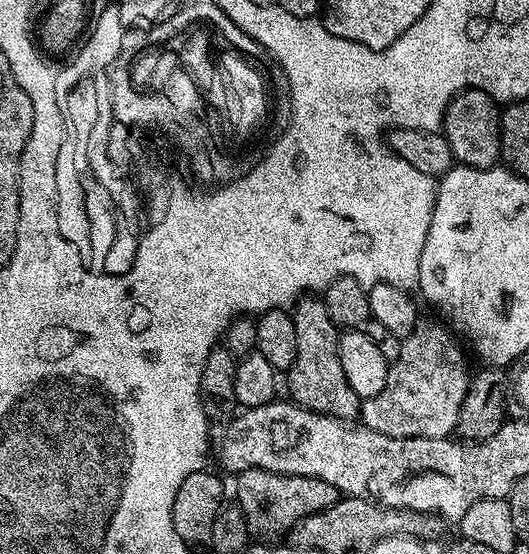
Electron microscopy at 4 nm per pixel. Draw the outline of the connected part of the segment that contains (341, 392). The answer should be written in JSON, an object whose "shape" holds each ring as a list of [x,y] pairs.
{"shape":[[[308,294],[296,301],[291,309],[294,322],[294,338],[298,338],[298,350],[294,362],[288,367],[288,392],[291,403],[322,416],[336,416],[351,421],[360,411],[361,398],[350,390],[342,362],[338,359],[338,329],[326,310],[323,299]]]}

